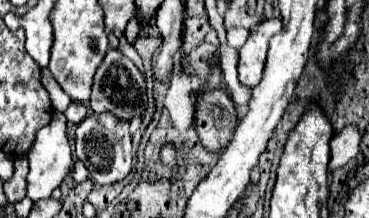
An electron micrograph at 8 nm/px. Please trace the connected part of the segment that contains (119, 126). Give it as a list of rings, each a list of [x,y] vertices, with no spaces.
[[[91,114],[75,130],[75,154],[89,168],[91,180],[99,186],[123,180],[133,168],[133,150],[129,124],[115,114]]]

